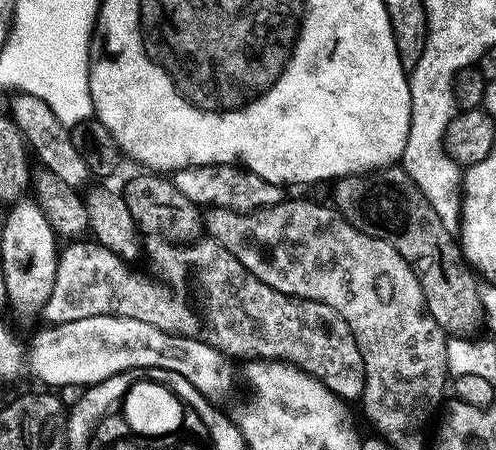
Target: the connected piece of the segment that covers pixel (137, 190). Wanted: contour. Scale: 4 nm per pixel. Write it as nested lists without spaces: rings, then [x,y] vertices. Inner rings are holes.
[[[141,173],[123,187],[127,209],[142,236],[154,235],[174,245],[193,245],[203,235],[203,211],[197,204],[187,201],[179,189],[175,189],[172,178],[157,173]]]

